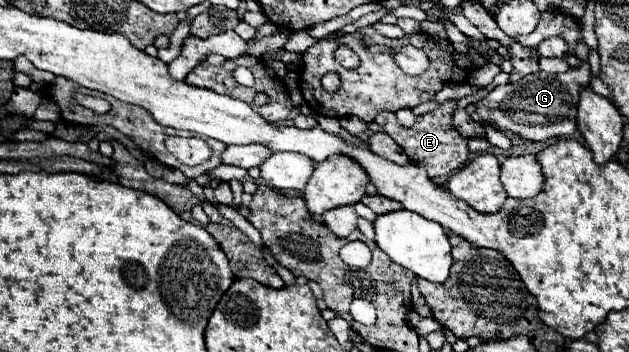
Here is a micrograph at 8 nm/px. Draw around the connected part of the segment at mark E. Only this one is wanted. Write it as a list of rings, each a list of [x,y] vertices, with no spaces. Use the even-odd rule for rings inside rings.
[[[445,101],[439,109],[418,117],[411,129],[401,127],[401,123],[395,117],[395,113],[391,113],[391,111],[379,111],[377,117],[375,117],[375,123],[381,125],[383,131],[387,135],[391,135],[401,145],[401,149],[409,155],[409,159],[415,165],[423,167],[431,179],[435,179],[435,177],[447,177],[453,171],[461,169],[467,163],[467,159],[469,159],[467,139],[461,137],[451,127],[451,115],[453,115],[455,109],[457,109],[455,101]]]

